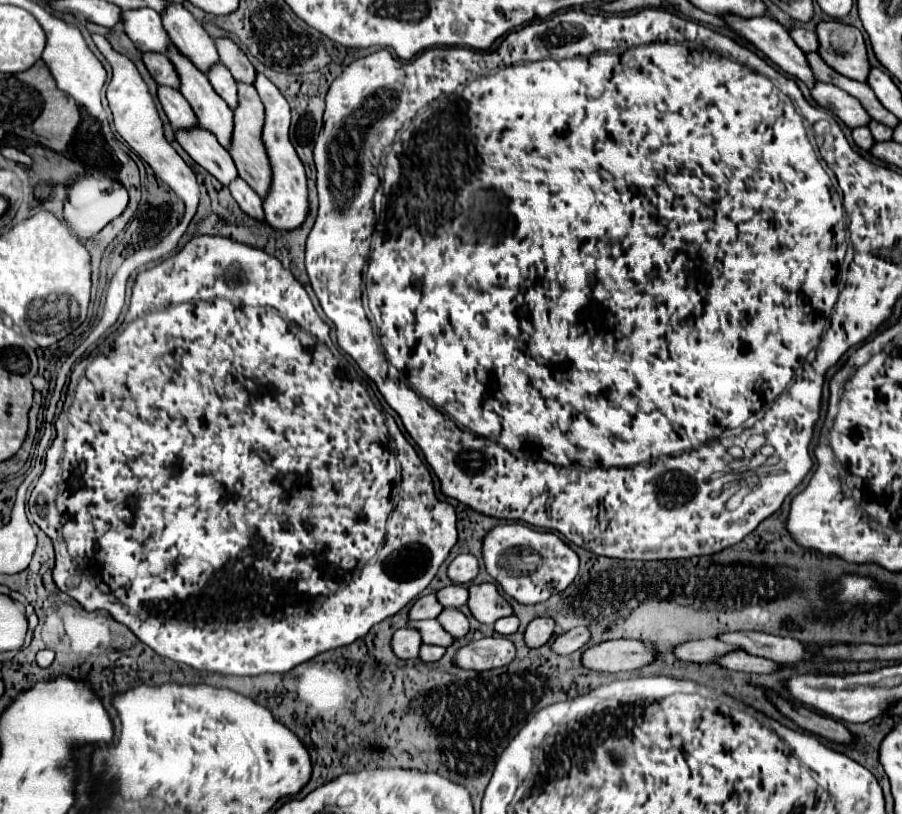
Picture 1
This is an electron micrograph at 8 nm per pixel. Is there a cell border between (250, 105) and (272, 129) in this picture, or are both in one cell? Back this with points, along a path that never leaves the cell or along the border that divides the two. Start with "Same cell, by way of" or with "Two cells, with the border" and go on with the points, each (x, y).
Two cells, with the border (253, 85), (264, 106), (264, 124), (261, 138), (272, 170), (268, 192), (265, 197), (262, 197)

